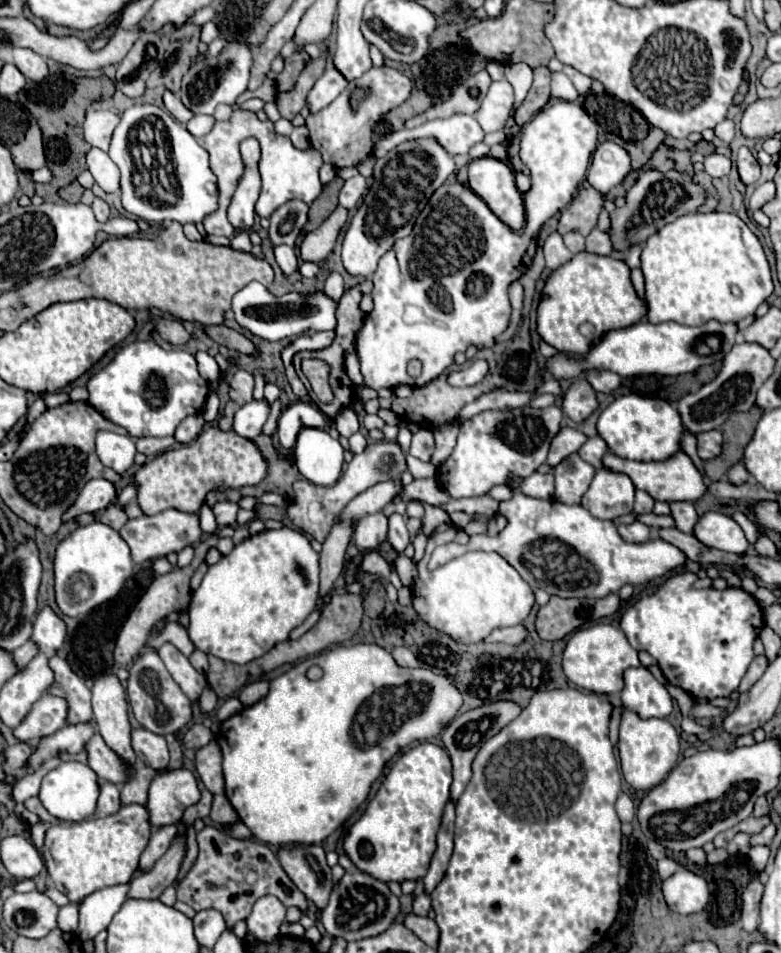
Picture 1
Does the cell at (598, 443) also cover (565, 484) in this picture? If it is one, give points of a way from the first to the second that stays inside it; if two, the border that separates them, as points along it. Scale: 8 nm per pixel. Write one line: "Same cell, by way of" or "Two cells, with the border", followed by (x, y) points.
Two cells, with the border (578, 452), (580, 454), (580, 457), (582, 457), (584, 461), (590, 463), (590, 465), (592, 467), (595, 467), (597, 470)

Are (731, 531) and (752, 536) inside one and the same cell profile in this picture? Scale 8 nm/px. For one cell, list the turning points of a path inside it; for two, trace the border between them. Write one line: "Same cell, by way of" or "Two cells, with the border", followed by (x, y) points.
Two cells, with the border (730, 513), (730, 515), (736, 520), (736, 523), (738, 523), (738, 525), (742, 527), (744, 533), (746, 534), (746, 539), (752, 545)

